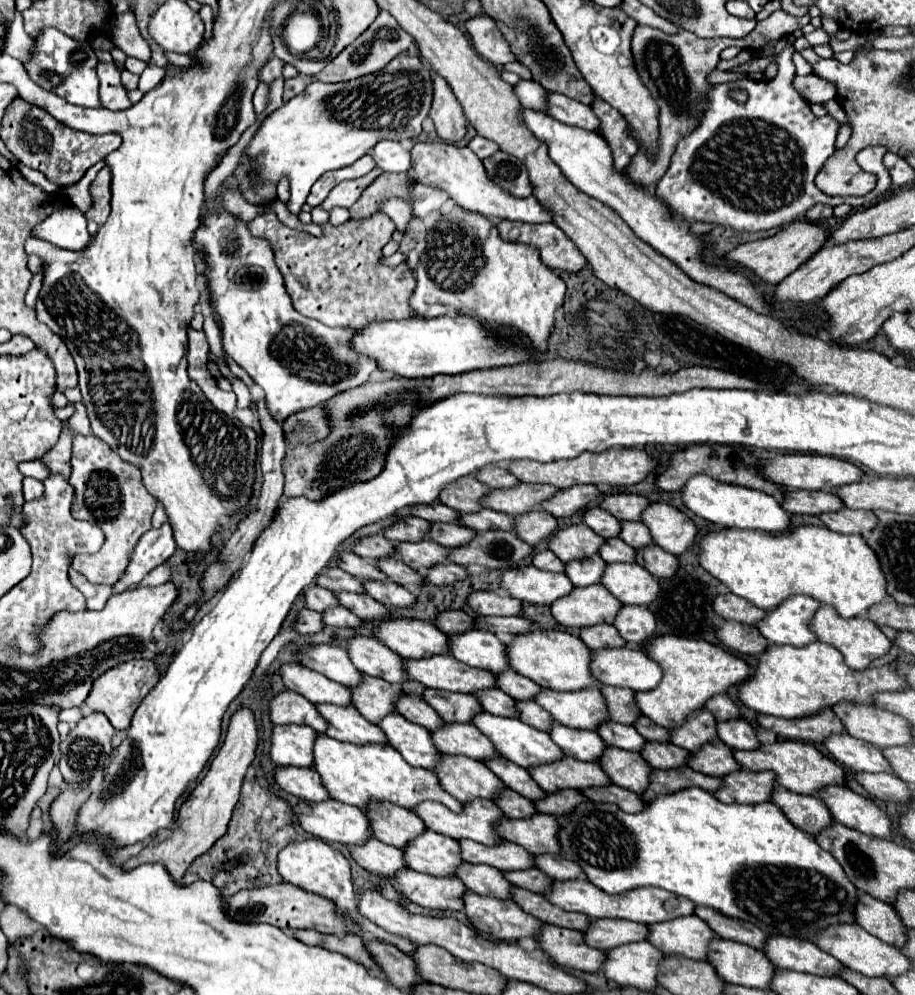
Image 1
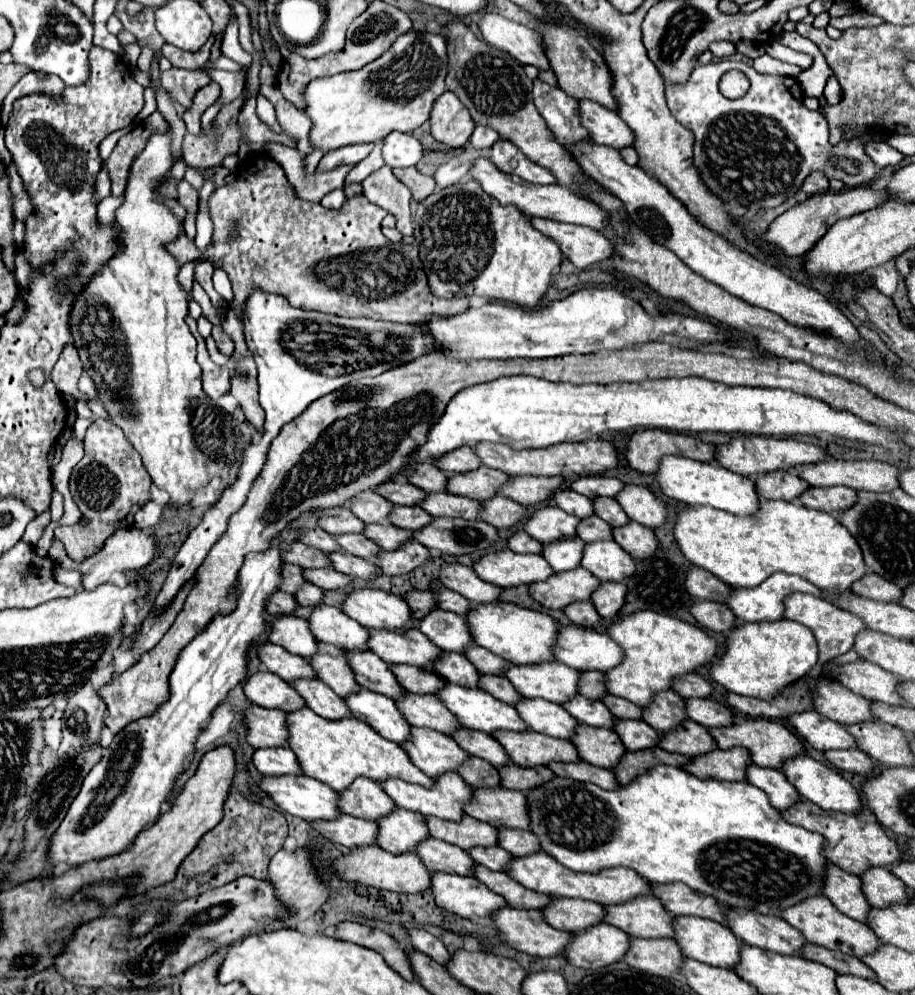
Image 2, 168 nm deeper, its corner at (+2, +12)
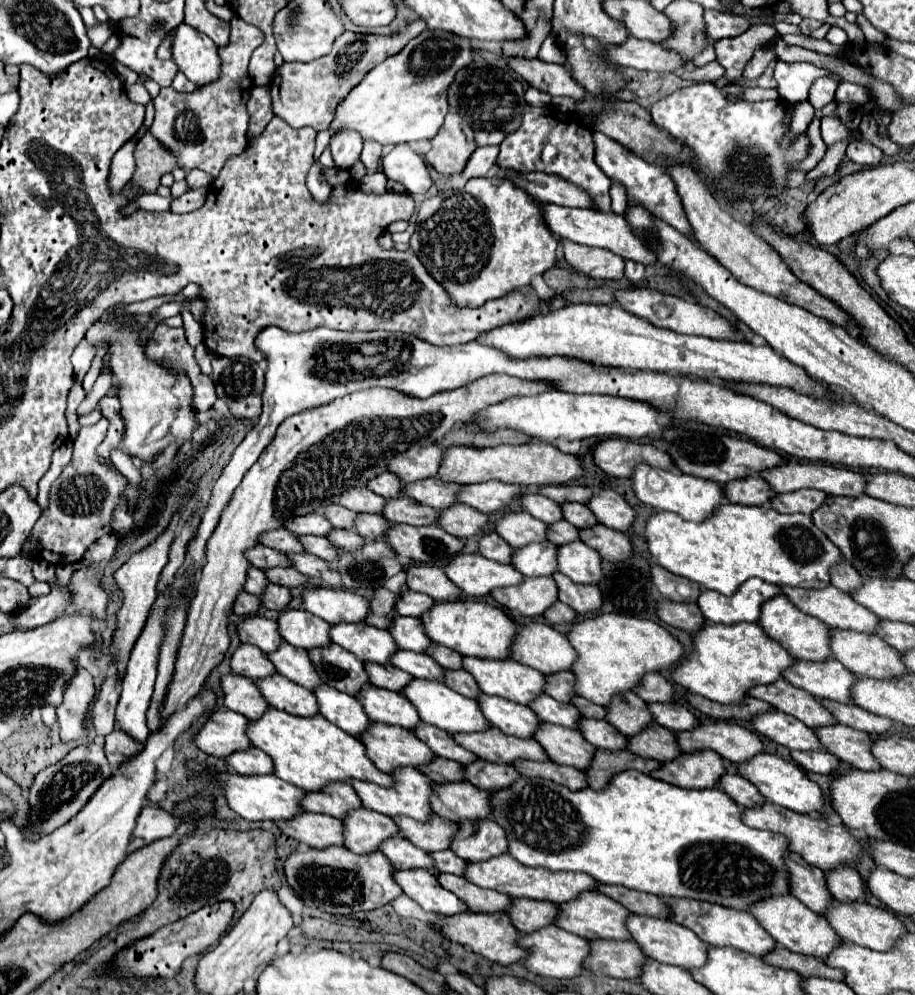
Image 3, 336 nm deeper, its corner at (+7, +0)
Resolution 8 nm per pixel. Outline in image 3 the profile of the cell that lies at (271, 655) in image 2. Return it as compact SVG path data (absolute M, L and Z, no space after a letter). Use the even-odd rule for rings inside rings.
M240 644L236 648L236 652L230 658L230 668L234 670L234 674L240 674L252 680L274 674L274 668L272 664L268 664L266 654L260 652L260 648L250 644Z

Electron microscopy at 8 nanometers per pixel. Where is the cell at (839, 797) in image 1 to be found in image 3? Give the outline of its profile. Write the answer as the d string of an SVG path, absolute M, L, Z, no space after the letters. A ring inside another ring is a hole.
M760 752L758 756L752 756L746 762L734 764L734 768L736 768L738 776L752 782L758 788L758 792L772 804L780 804L780 806L784 806L788 810L794 810L794 812L800 812L800 814L820 812L822 806L824 806L824 794L818 788L818 784L808 780L806 774L794 762L786 762L786 760L778 758L778 756Z

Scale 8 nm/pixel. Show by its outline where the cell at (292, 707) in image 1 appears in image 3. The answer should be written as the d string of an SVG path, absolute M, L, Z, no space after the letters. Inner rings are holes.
M226 674L220 678L220 688L224 692L224 706L248 720L260 718L268 708L268 702L260 696L256 684L244 676Z

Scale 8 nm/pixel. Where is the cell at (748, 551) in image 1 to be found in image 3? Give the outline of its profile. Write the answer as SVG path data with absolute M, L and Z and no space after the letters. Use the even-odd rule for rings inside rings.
M724 502L724 504L720 504L720 508L716 508L714 514L712 514L710 518L706 518L704 522L686 522L686 520L682 520L680 516L676 516L674 512L656 512L656 514L652 514L652 516L646 520L644 538L646 538L646 544L648 544L648 552L656 558L656 562L658 562L662 568L666 568L668 572L672 572L672 574L676 574L676 576L688 578L688 580L700 584L700 586L706 588L706 590L716 590L716 592L720 592L720 594L732 594L732 592L736 592L736 588L738 588L744 580L748 580L748 578L752 578L752 576L756 576L756 578L760 578L760 580L764 580L764 582L770 582L770 584L786 584L786 586L800 586L800 588L826 588L826 586L830 586L828 570L842 560L840 550L824 536L824 532L820 532L820 530L812 524L812 518L810 518L810 516L806 516L806 514L780 514L780 512L776 512L776 510L770 508L770 506L740 506L740 504Z

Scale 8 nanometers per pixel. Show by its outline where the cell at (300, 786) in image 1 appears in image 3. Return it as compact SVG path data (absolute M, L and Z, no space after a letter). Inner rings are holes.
M250 746L246 750L232 752L224 758L224 762L238 774L254 776L254 774L272 774L272 762L270 758L256 746Z

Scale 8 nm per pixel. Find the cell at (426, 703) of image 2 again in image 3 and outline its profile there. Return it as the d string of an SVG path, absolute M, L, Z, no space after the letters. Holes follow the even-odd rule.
M364 684L356 694L366 716L374 722L396 724L406 730L420 722L416 708L398 692L378 688L374 684Z

